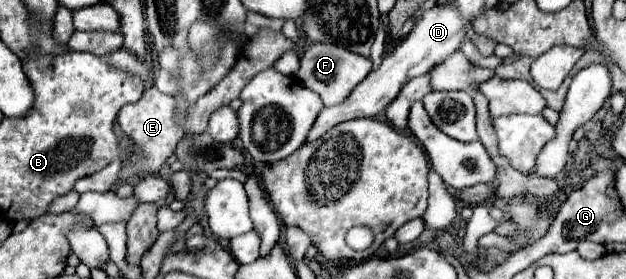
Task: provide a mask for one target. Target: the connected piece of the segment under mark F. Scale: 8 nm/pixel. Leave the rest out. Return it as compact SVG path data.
M313 43L305 49L305 53L301 55L301 67L295 73L295 77L311 91L319 93L325 107L333 107L345 101L345 97L355 89L355 85L359 85L371 71L371 59L357 55L357 53L349 53L347 49L341 49L337 45L329 45L329 43Z

